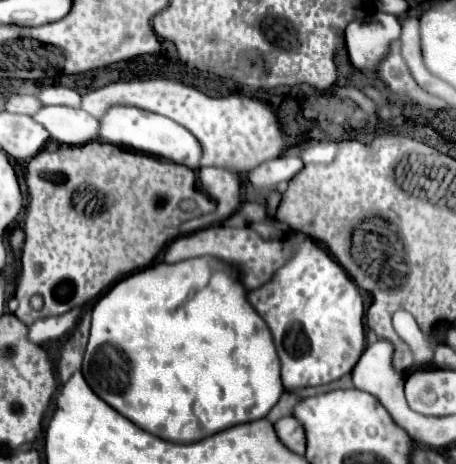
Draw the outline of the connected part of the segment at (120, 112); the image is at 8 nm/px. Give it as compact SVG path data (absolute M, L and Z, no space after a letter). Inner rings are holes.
M114 105L110 107L104 117L100 119L100 129L98 129L98 141L112 143L112 145L122 145L126 149L134 149L140 153L152 153L156 157L164 157L170 161L180 161L182 165L188 165L192 169L198 169L200 165L200 145L184 129L182 125L176 125L172 119L138 109L138 107L126 107L126 105Z

